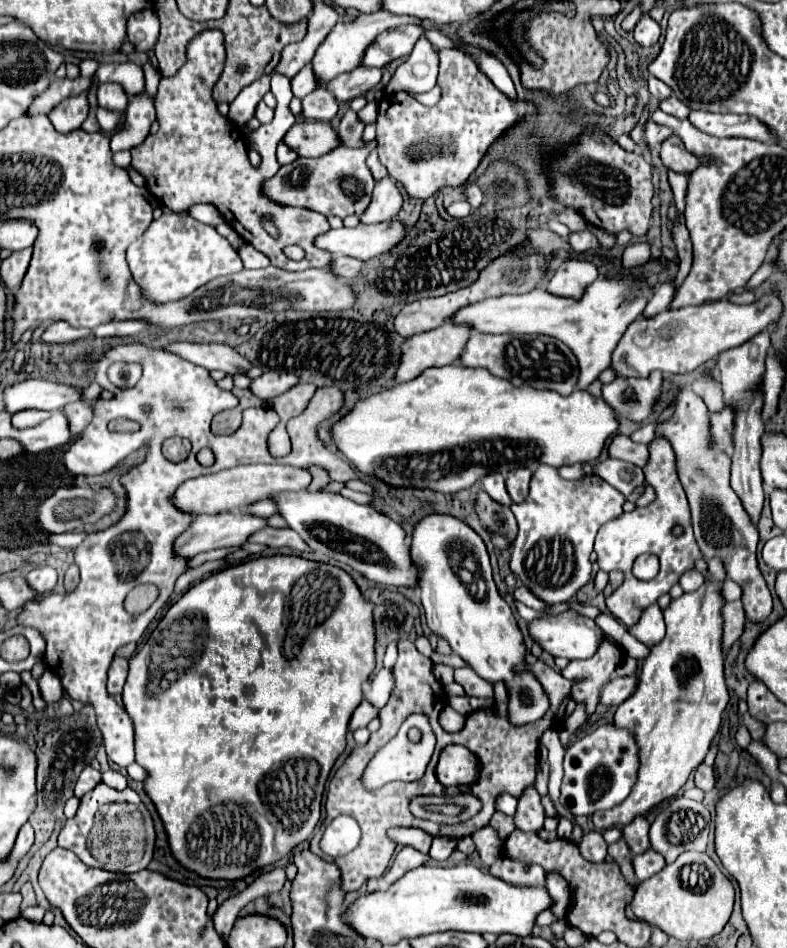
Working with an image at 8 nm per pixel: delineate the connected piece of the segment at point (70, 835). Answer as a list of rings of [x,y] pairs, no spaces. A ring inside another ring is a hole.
[[[99,782],[91,792],[87,792],[81,798],[81,806],[77,814],[67,820],[59,834],[59,846],[75,852],[79,860],[91,868],[101,868],[101,870],[113,870],[113,872],[139,872],[147,868],[147,864],[153,858],[153,846],[155,846],[155,826],[149,810],[141,802],[141,798],[131,790],[117,792],[109,788],[107,784]],[[119,822],[119,844],[117,838],[115,844],[109,844],[109,832],[111,824]],[[91,840],[91,842],[89,842]]]

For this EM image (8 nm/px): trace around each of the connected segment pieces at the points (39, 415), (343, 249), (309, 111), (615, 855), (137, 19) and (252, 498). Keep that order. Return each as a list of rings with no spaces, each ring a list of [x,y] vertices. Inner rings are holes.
[[[25,410],[25,412],[17,412],[17,416],[11,418],[11,424],[15,428],[27,428],[27,426],[37,426],[43,420],[47,420],[51,416],[51,412],[41,412],[41,410]]]
[[[397,222],[385,224],[359,224],[355,228],[339,228],[323,232],[315,238],[315,246],[331,252],[333,256],[351,256],[357,260],[371,260],[381,256],[381,252],[389,252],[403,236],[407,228]]]
[[[317,88],[309,96],[303,98],[301,120],[331,122],[333,116],[337,114],[337,108],[339,108],[337,100],[333,100],[333,96],[329,96],[329,92],[325,88]]]
[[[621,838],[621,840],[617,840],[615,844],[609,844],[609,846],[607,846],[607,854],[619,864],[623,878],[625,878],[631,886],[637,886],[637,878],[633,876],[633,868],[631,868],[631,852],[629,852],[629,846],[625,844],[625,840]]]
[[[141,10],[129,16],[127,22],[127,40],[135,44],[137,50],[147,52],[155,46],[159,36],[159,20],[153,10]]]
[[[279,464],[235,466],[229,470],[215,472],[215,474],[205,474],[205,476],[185,480],[171,496],[171,502],[177,510],[181,510],[189,516],[241,512],[245,506],[249,506],[257,500],[265,500],[277,492],[305,490],[309,486],[309,482],[311,482],[311,474],[307,470],[293,468],[293,466],[279,466]]]

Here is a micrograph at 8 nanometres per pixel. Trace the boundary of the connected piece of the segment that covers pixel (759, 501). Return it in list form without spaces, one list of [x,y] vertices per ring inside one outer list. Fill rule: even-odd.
[[[763,330],[757,336],[753,336],[751,340],[747,340],[745,344],[725,350],[719,360],[717,366],[721,370],[721,384],[723,384],[723,392],[725,392],[725,400],[729,406],[733,406],[737,410],[737,420],[735,420],[735,432],[733,432],[733,444],[735,444],[735,452],[733,452],[733,464],[731,464],[731,488],[735,490],[735,494],[741,498],[743,508],[749,512],[751,520],[757,522],[761,508],[763,508],[763,500],[765,500],[765,490],[763,490],[763,480],[761,480],[761,472],[759,472],[759,458],[761,458],[761,436],[765,432],[765,424],[761,420],[761,394],[759,394],[759,380],[763,376],[765,370],[765,356],[769,350],[769,332]]]

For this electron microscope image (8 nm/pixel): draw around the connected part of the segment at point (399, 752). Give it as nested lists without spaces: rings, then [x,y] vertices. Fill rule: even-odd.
[[[409,718],[403,722],[397,736],[385,746],[385,772],[375,776],[369,790],[377,790],[387,782],[401,780],[401,782],[415,782],[421,780],[425,768],[433,754],[433,732],[423,718]],[[417,726],[421,730],[421,740],[417,744],[407,740],[407,730]]]

